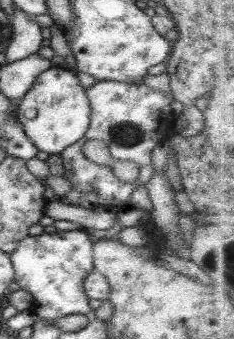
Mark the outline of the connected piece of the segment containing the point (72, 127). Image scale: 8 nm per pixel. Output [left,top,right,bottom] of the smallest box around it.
[17,66,91,155]

